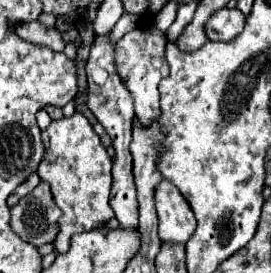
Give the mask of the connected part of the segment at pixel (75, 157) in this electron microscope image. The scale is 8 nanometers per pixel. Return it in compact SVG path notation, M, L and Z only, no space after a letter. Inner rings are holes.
M81 113L53 121L41 133L41 139L45 153L37 167L37 175L41 181L49 183L53 201L63 213L59 217L59 233L53 241L53 247L55 253L67 253L71 235L97 229L99 225L105 225L109 219L113 219L113 209L109 205L113 159L101 145L99 135L93 131L91 123Z

